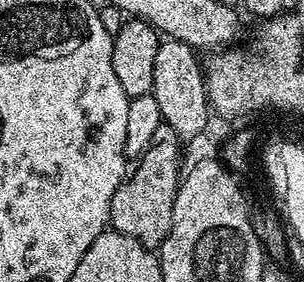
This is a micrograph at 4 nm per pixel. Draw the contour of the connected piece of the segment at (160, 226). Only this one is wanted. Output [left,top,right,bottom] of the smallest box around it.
[109,127,183,248]

